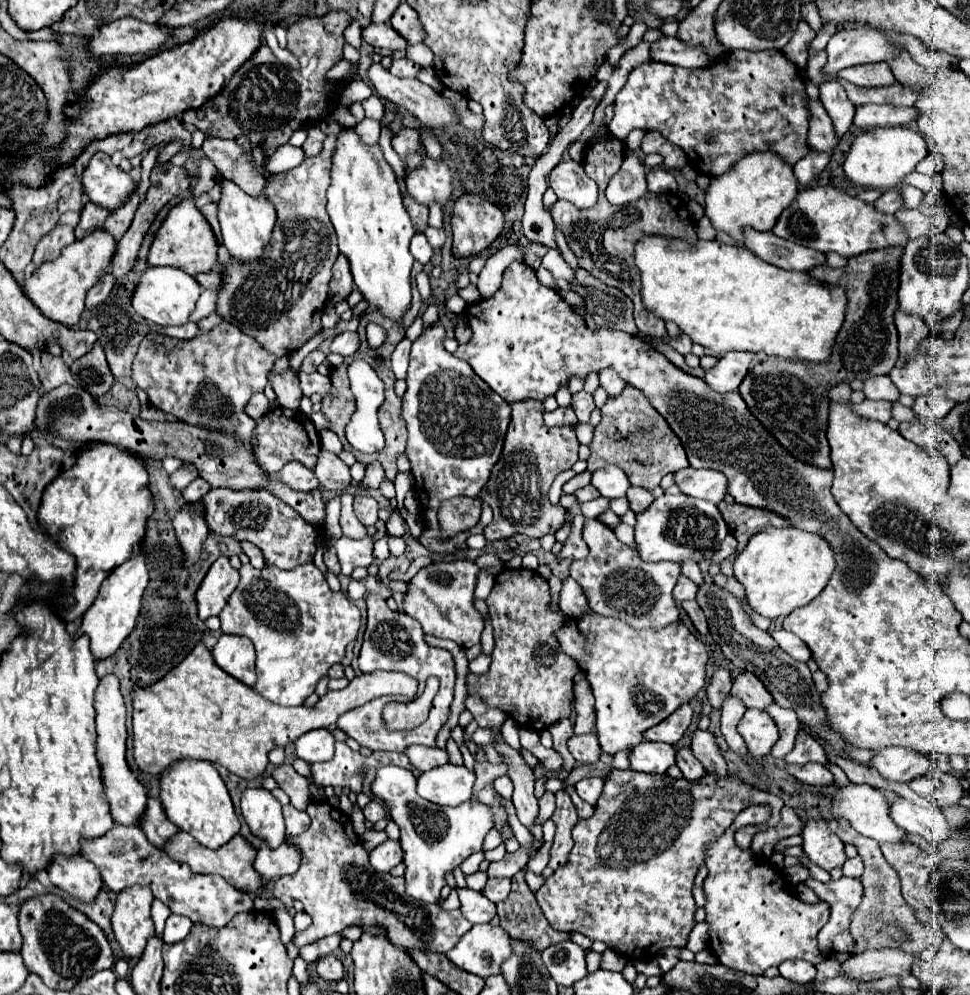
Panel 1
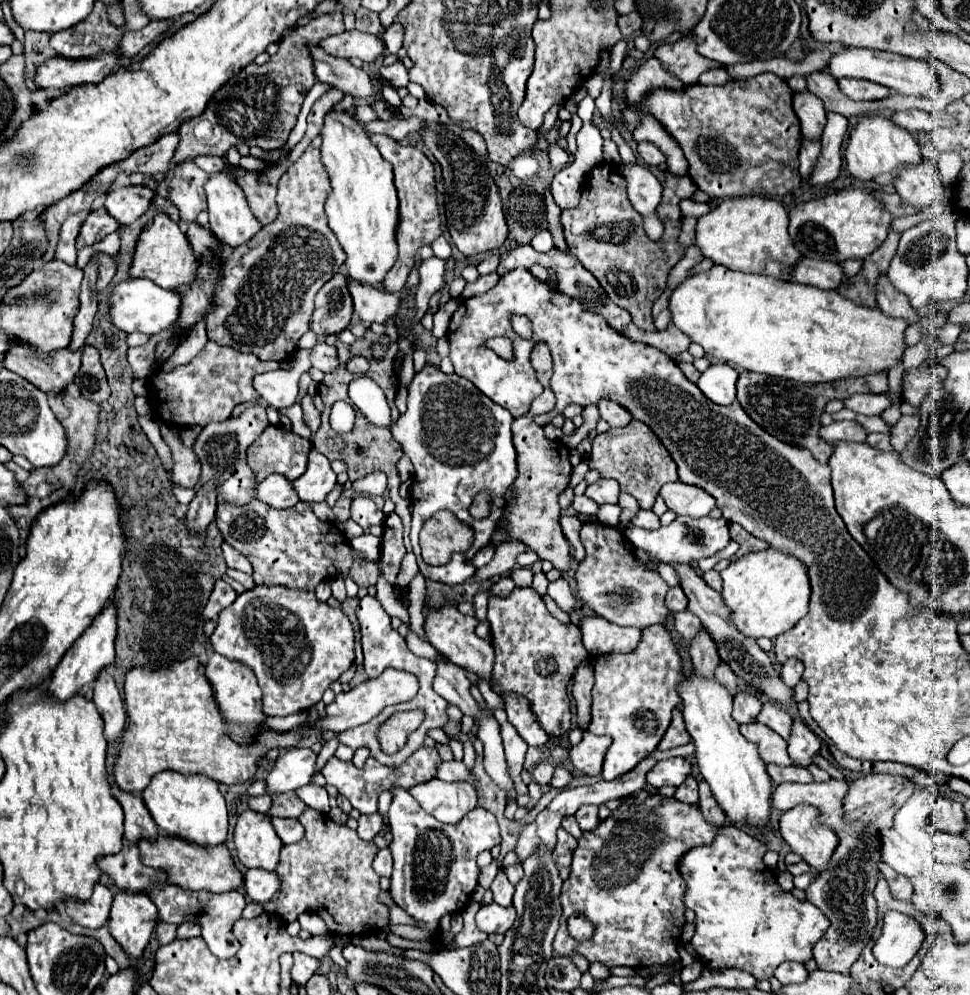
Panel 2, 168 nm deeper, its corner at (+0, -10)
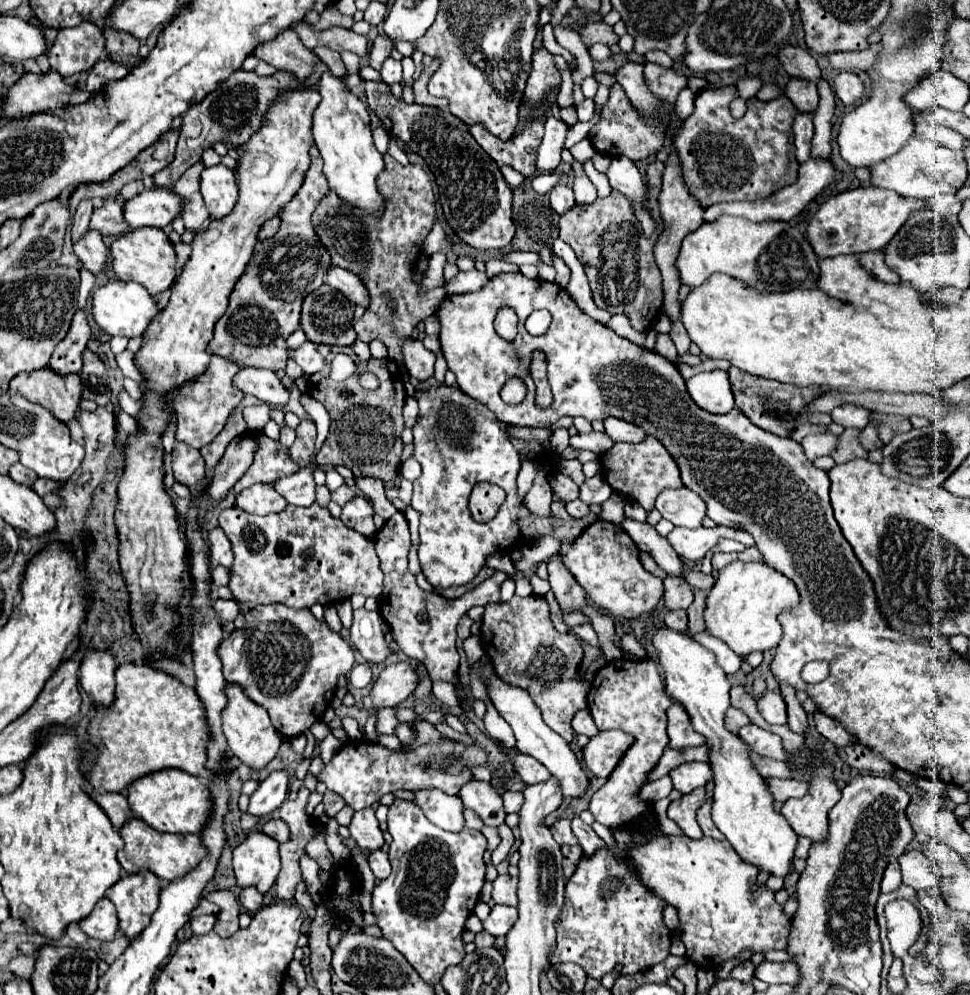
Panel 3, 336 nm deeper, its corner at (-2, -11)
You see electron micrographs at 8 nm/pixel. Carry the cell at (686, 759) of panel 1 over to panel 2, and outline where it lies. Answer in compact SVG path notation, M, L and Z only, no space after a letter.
M687 777L687 781L677 787L675 799L681 801L681 803L689 803L689 805L697 803L699 797L697 797L697 781L695 781L695 777Z

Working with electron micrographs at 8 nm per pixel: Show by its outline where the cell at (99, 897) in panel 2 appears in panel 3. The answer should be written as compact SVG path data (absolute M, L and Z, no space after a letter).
M101 898L93 908L93 912L79 922L79 926L89 938L113 940L117 934L115 904L109 898Z

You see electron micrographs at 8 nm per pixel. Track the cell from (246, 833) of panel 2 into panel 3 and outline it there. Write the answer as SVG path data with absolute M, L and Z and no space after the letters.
M251 832L233 850L233 870L237 886L241 888L255 886L259 892L267 894L277 880L279 866L279 844L263 832Z

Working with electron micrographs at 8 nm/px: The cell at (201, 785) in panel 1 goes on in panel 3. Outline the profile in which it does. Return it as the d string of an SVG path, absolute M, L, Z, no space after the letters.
M159 770L155 774L135 780L127 788L127 798L133 814L159 832L201 834L205 824L211 820L213 798L207 784L201 778L181 770Z

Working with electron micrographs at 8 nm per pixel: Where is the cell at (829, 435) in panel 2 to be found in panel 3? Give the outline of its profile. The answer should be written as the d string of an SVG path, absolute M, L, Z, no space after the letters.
M825 432L825 434L805 436L805 438L801 440L801 446L803 446L807 458L809 458L809 460L815 460L815 458L819 458L819 456L831 454L831 452L837 448L837 442L839 442L839 436L837 436L837 434Z

